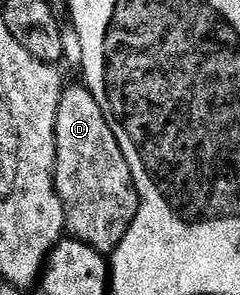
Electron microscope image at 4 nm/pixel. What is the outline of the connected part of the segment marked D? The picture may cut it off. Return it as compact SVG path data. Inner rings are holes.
M82 83L64 87L61 102L57 106L57 126L55 127L57 142L57 162L55 163L55 189L63 203L67 215L66 231L72 237L89 246L93 250L110 254L121 246L125 234L133 226L139 213L139 192L133 182L133 174L129 170L129 162L125 162L125 154L101 110L97 106L97 98Z

